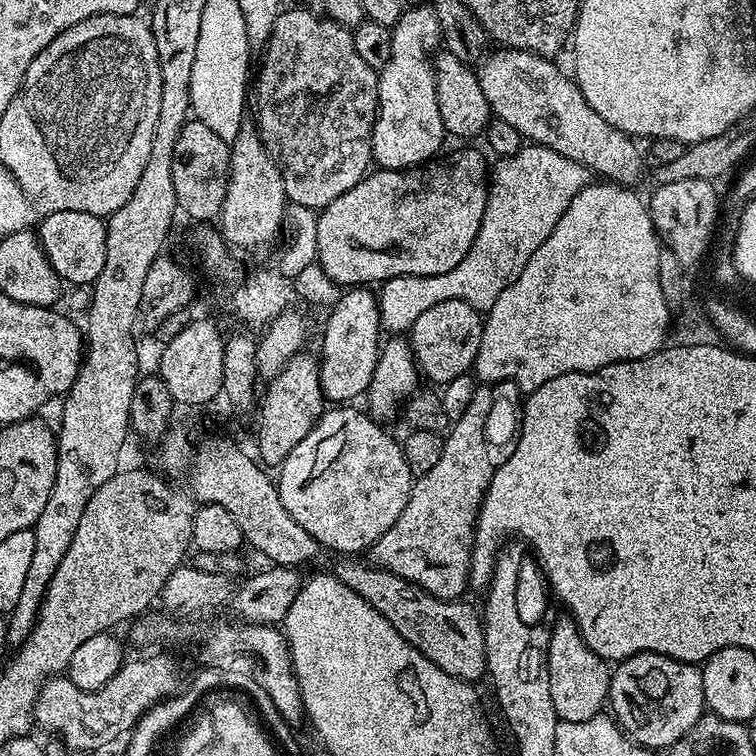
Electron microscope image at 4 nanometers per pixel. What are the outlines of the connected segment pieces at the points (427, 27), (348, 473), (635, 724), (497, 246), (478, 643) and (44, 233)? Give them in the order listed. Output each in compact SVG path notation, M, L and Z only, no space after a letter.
M428 6L409 7L392 28L390 62L378 72L380 105L372 131L372 159L380 168L403 170L423 166L446 141L442 114L438 114L436 65L432 53L440 43L440 23Z
M332 406L325 411L324 415L312 429L310 434L306 434L306 438L302 438L302 442L298 442L298 446L294 446L294 450L290 450L290 454L285 458L284 463L279 465L278 487L280 490L280 501L282 506L286 506L286 510L290 514L290 518L294 518L294 522L298 522L298 526L302 526L302 530L306 530L306 534L310 534L320 544L321 549L332 552L344 552L340 554L360 554L371 548L376 540L382 538L388 531L390 526L397 522L398 516L405 509L407 500L411 496L411 488L414 477L410 466L406 466L406 458L404 457L404 449L388 432L383 432L381 425L368 415L367 411L356 409L356 406Z
M639 652L619 661L611 669L607 703L612 704L611 715L621 729L642 748L667 750L678 738L705 715L702 694L702 674L694 664L687 664L662 654Z
M529 143L521 147L519 152L495 161L490 172L488 197L486 198L486 214L482 214L482 226L478 226L478 238L474 238L474 246L466 250L466 258L454 266L454 270L446 270L446 274L433 276L395 276L383 281L378 288L380 301L380 327L388 334L407 334L412 331L418 314L430 310L430 306L438 306L438 302L461 300L477 310L487 310L498 302L498 294L506 290L522 274L522 266L550 238L550 230L554 230L556 220L566 214L566 206L590 182L588 167L573 160L559 156L552 148L541 144Z
M344 558L334 569L337 580L342 581L350 590L354 590L378 614L382 614L438 670L450 674L459 680L476 682L479 676L485 675L488 663L486 662L486 646L484 645L484 622L479 611L476 612L470 605L464 604L463 599L443 600L434 594L411 584L406 578L398 574L378 568L371 562L360 561L360 558Z
M58 210L49 212L38 224L40 245L61 281L68 284L95 284L106 262L106 234L108 225L101 217L86 214L82 210Z

